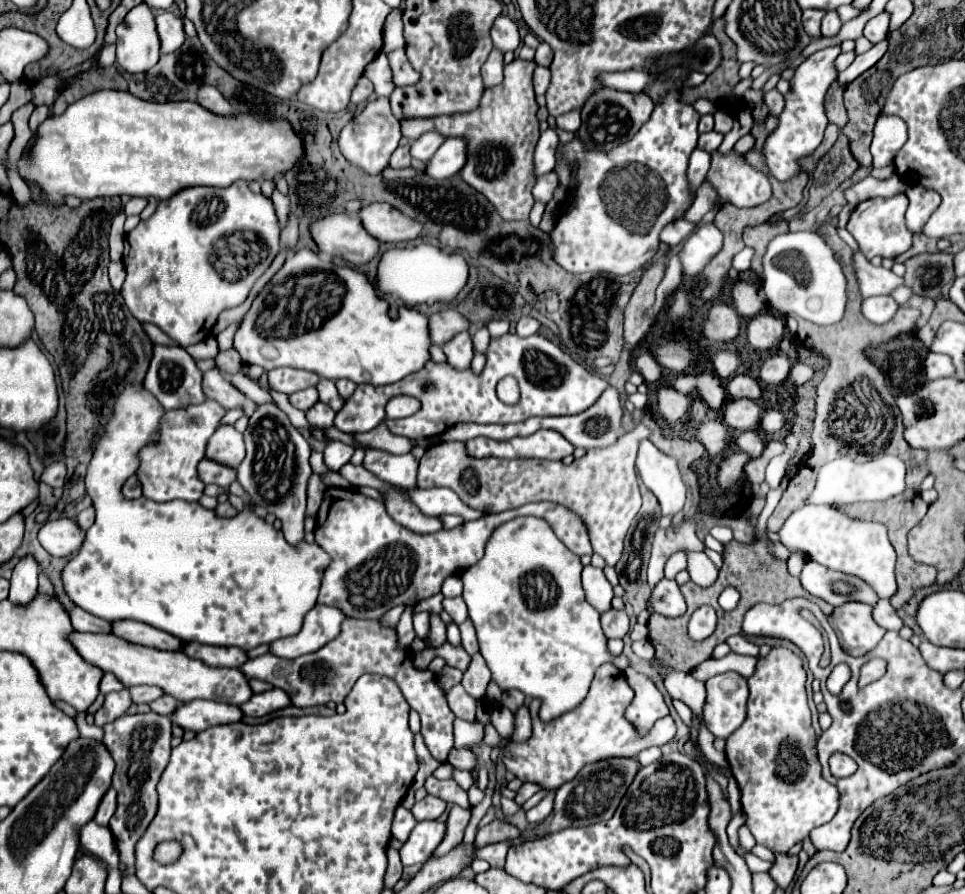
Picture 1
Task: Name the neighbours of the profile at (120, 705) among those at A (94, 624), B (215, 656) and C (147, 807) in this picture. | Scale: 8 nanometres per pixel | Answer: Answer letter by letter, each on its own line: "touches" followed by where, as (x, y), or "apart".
A: apart
B: apart
C: touches (115, 719)

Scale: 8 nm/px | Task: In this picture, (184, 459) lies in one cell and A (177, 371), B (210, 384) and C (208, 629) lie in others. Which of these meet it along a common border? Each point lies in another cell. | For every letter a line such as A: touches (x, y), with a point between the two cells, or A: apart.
A: touches (185, 406)
B: touches (217, 402)
C: touches (148, 442)

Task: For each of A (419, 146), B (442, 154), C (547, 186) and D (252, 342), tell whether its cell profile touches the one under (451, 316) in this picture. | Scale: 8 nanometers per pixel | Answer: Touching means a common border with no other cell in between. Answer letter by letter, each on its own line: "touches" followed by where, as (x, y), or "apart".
A: apart
B: apart
C: apart
D: touches (428, 328)

